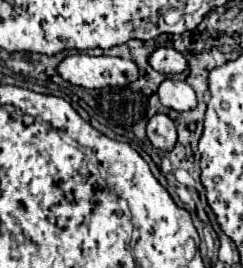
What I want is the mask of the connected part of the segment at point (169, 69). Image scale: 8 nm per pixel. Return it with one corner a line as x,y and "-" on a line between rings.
159,48
153,52
153,56
149,56
149,64
161,72
161,74
171,74
171,76
177,76
181,72
187,70
187,60
183,54
179,54
177,50
173,48

